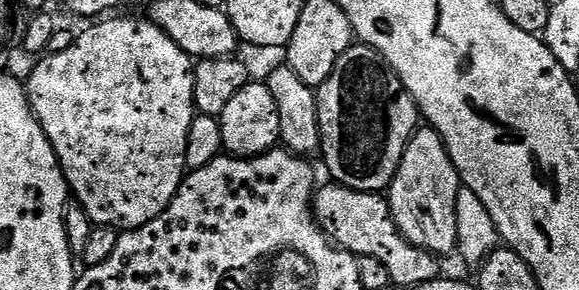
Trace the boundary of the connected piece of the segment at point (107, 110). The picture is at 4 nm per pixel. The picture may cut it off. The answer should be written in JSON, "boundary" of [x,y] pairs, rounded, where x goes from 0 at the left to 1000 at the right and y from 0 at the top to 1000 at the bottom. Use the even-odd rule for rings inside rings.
{"boundary":[[[190,55],[181,69],[164,72],[161,83],[150,97],[143,117],[136,114],[130,128],[128,148],[121,166],[111,172],[111,179],[97,179],[95,186],[81,183],[78,193],[67,197],[66,214],[59,228],[59,245],[52,255],[52,272],[43,272],[41,293],[45,300],[45,328],[52,338],[52,366],[59,376],[59,393],[66,407],[66,424],[76,441],[76,455],[83,469],[83,483],[90,497],[90,510],[97,524],[100,541],[100,559],[107,572],[107,603],[114,610],[114,638],[117,645],[119,666],[126,672],[131,693],[142,707],[145,731],[152,731],[152,745],[162,766],[164,779],[195,779],[206,797],[216,800],[219,793],[233,793],[242,786],[249,772],[256,772],[263,759],[269,759],[269,745],[276,745],[290,717],[290,703],[297,703],[297,690],[304,676],[304,662],[311,648],[314,617],[321,610],[325,590],[321,583],[321,514],[325,510],[325,455],[332,441],[335,410],[339,403],[339,383],[335,372],[335,234],[337,217],[332,210],[326,186],[306,159],[299,138],[287,121],[278,97],[273,93],[268,76],[254,69],[250,59],[245,62],[197,62],[204,55]]]}

